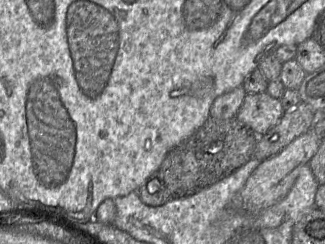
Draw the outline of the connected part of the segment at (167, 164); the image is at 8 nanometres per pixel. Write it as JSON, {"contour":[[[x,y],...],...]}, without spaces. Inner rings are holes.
{"contour":[[[209,117],[187,139],[170,150],[159,167],[171,198],[192,195],[230,175],[253,156],[258,137],[236,118],[217,120]]]}

